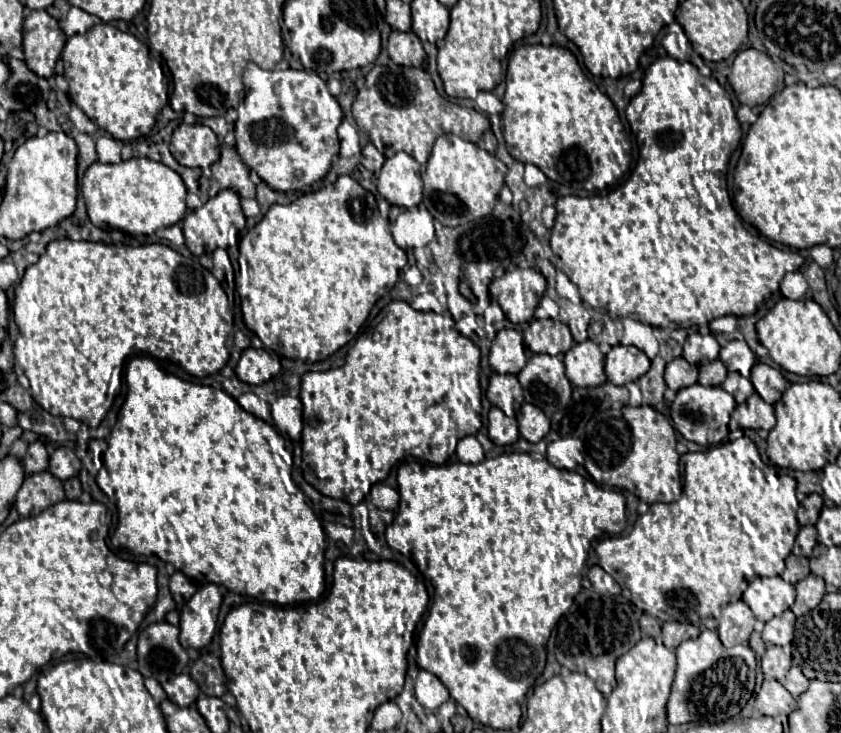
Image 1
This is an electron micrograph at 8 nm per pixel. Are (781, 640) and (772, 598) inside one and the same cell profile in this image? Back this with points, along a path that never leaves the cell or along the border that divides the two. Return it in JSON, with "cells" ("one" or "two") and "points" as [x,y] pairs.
{"cells":"two","points":[[764,624],[772,620],[772,618],[780,616],[780,614],[783,614],[786,610],[790,609]]}

